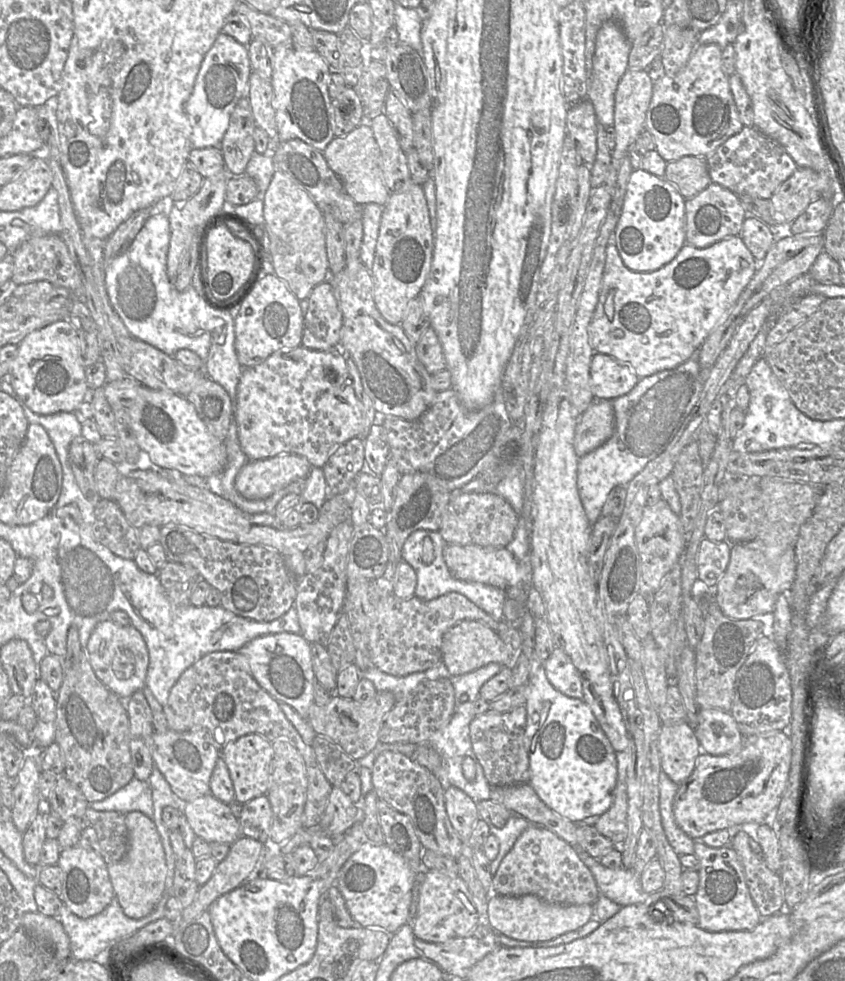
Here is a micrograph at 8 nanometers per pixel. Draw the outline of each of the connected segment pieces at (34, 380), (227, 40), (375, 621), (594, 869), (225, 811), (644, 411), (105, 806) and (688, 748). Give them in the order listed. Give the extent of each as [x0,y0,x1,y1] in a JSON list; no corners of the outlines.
[[8,320,89,414],[186,32,253,148],[343,579,500,677],[574,847,648,907],[183,793,242,844],[577,352,708,526],[90,778,153,820],[658,721,703,785]]

